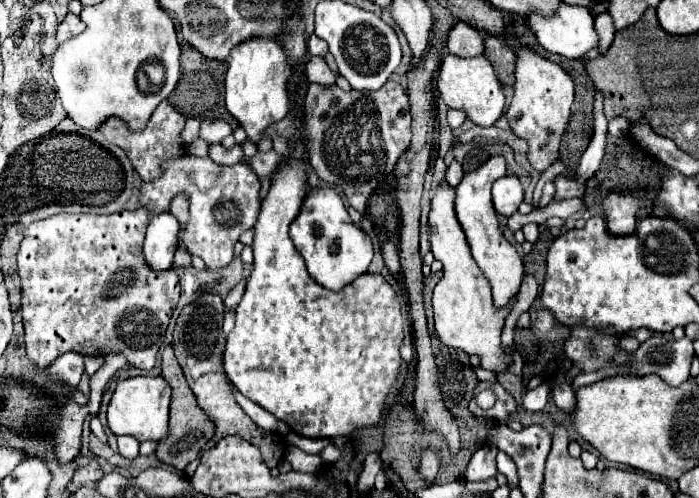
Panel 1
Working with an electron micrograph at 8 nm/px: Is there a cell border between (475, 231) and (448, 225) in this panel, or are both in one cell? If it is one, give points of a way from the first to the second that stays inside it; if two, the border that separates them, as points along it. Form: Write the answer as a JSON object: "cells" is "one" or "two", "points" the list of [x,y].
{"cells":"two","points":[[456,187],[455,212],[459,219],[459,224],[461,224],[465,231],[466,239],[469,241],[473,260],[477,262],[478,267],[482,270]]}

